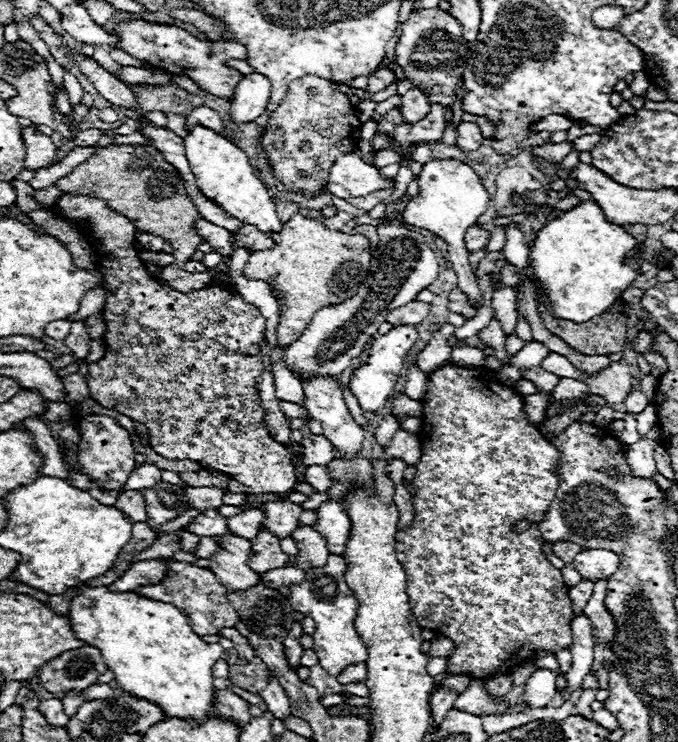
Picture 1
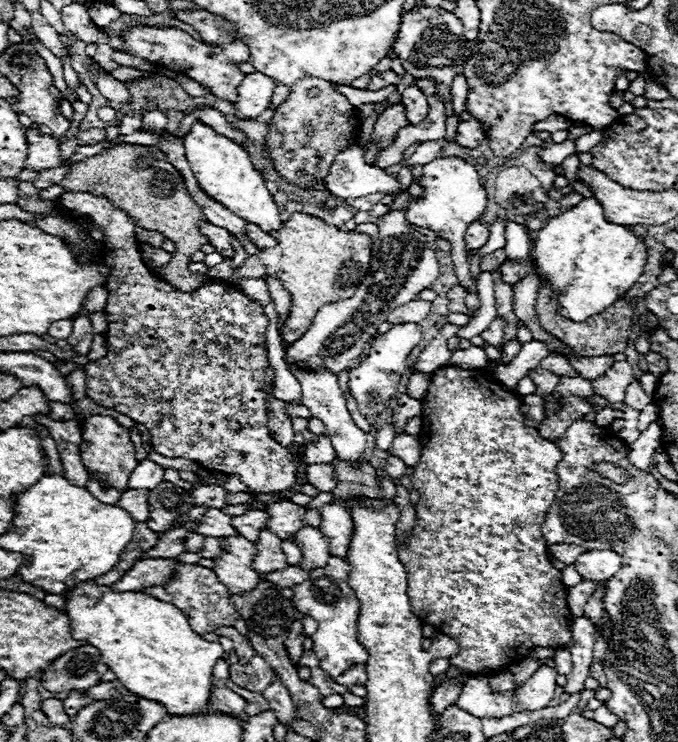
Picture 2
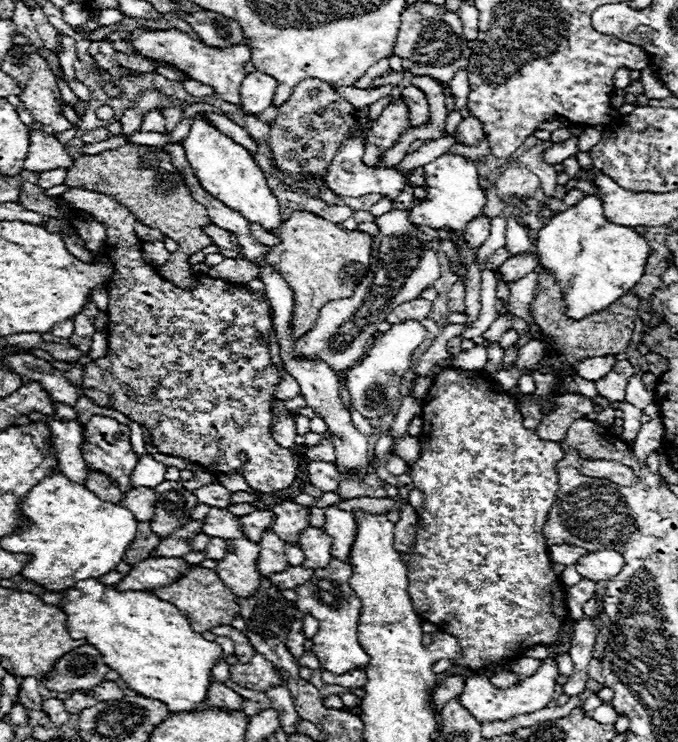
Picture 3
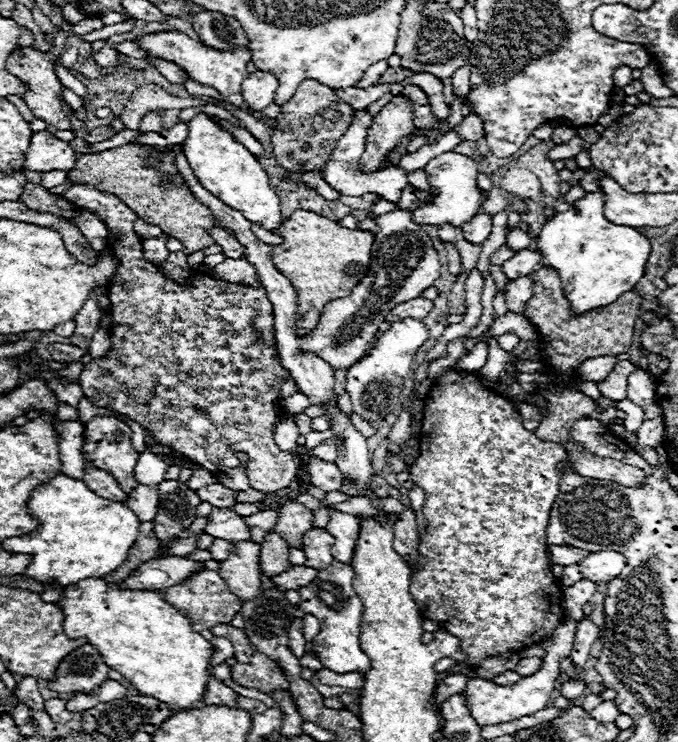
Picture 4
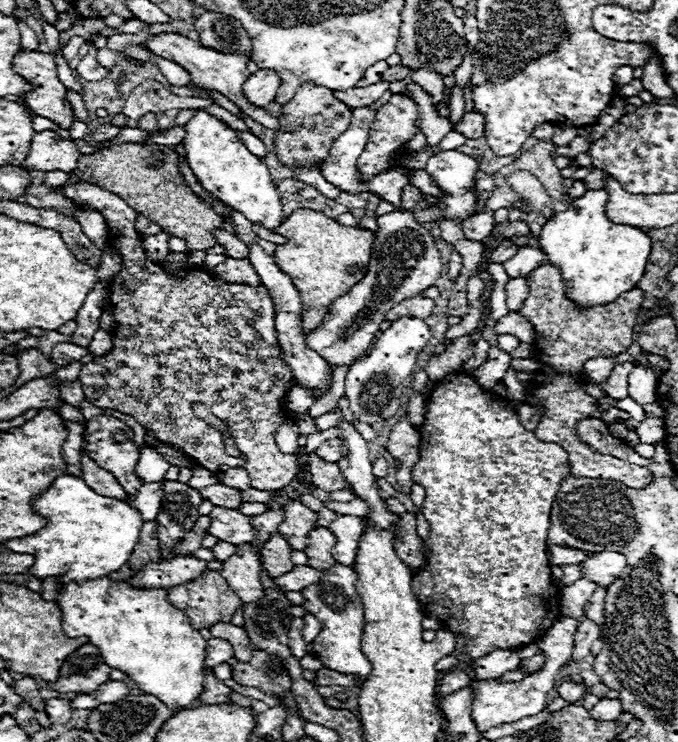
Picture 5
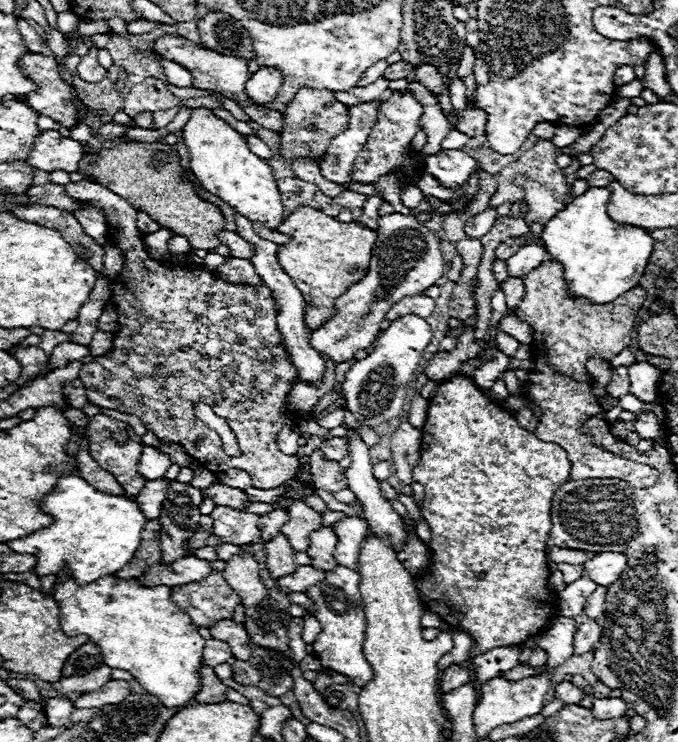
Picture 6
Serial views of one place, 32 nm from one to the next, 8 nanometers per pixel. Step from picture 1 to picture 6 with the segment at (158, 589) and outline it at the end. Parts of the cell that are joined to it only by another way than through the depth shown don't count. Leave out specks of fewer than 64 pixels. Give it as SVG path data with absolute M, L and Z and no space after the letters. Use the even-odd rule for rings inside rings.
M210 572L204 580L172 588L172 602L192 618L196 628L210 628L218 620L230 620L240 602L220 572Z

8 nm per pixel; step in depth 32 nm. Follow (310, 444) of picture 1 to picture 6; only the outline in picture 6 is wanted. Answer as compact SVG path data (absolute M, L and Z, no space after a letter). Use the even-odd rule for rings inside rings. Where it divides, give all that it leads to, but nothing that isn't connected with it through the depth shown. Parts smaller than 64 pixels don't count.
M332 438L324 440L320 446L320 452L324 454L326 460L342 460L346 456L346 438Z

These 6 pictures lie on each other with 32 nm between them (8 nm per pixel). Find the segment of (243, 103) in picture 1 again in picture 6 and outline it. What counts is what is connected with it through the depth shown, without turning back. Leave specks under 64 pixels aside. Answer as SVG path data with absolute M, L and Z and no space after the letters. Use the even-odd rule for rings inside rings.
M260 68L250 76L246 92L252 102L268 104L276 98L280 86L282 86L282 74L276 68Z

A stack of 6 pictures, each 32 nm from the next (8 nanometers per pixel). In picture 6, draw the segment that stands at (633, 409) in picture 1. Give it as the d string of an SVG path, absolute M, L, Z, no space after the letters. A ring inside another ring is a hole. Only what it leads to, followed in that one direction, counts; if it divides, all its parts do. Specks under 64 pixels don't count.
M634 362L630 366L630 394L634 394L640 402L654 402L662 374L662 370L648 362Z

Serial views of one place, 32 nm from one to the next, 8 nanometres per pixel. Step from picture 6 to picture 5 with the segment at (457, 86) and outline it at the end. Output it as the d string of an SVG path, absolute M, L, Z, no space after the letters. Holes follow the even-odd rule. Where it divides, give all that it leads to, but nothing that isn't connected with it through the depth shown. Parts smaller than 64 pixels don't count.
M452 86L452 94L450 94L450 116L448 116L448 120L450 120L452 126L454 126L454 124L460 120L460 116L464 114L464 106L466 106L466 102L464 102L462 90L460 90L458 86Z

